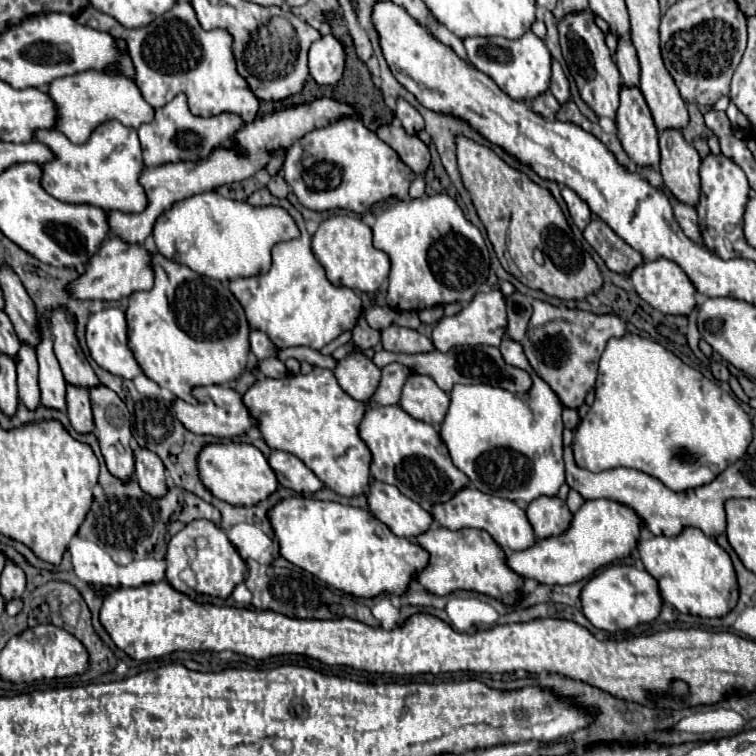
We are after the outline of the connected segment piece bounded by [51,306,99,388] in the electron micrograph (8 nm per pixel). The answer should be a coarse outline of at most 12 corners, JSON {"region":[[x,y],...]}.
{"region":[[51,310],[55,356],[67,382],[99,386],[75,336],[75,316]]}

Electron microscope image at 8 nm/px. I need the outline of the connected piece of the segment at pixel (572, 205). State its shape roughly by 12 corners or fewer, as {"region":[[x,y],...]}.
{"region":[[563,188],[565,202],[575,226],[585,230],[591,222],[587,202],[571,188]]}

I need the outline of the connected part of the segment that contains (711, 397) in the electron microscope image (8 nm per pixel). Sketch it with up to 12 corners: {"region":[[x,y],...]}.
{"region":[[637,334],[611,338],[575,430],[585,470],[675,492],[753,440],[731,394]]}

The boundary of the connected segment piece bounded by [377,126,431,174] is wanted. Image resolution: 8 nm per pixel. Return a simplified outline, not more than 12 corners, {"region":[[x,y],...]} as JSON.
{"region":[[381,126],[377,136],[399,152],[403,162],[425,174],[431,152],[419,136]]}

